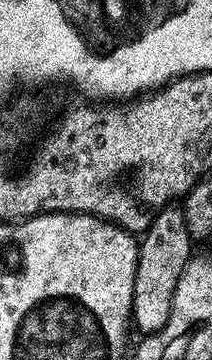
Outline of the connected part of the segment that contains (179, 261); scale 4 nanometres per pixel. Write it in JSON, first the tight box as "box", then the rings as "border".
{"box":[130,206,193,333],"border":[[[168,206],[152,216],[146,232],[141,236],[135,292],[131,296],[130,315],[135,316],[135,324],[140,328],[140,333],[155,332],[167,321],[177,278],[181,278],[181,270],[185,270],[188,260],[193,256],[191,247],[193,241],[187,235],[185,218],[178,207]]]}

